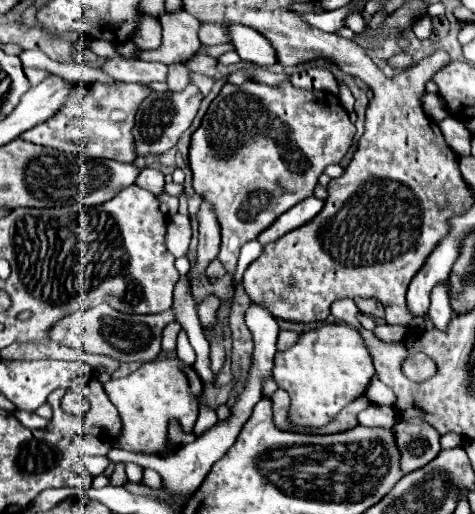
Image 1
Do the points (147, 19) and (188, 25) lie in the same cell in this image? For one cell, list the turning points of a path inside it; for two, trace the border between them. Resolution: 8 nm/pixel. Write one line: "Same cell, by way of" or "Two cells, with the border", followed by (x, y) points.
Two cells, with the border (140, 50), (151, 51), (161, 48), (161, 45), (163, 44), (163, 27), (159, 17)

